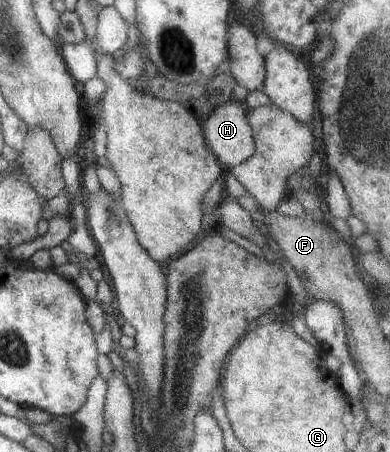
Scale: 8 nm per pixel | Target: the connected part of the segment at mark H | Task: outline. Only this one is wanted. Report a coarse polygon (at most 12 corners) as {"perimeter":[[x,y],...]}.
{"perimeter":[[242,102],[214,108],[203,132],[231,170],[255,154]]}

